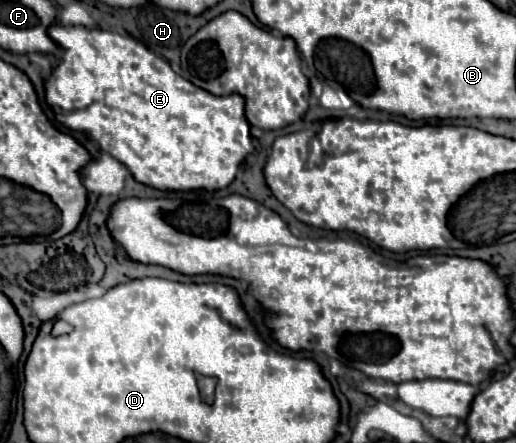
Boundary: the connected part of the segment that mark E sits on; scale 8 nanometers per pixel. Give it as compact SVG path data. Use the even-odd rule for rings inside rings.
M55 24L49 34L63 48L63 62L45 82L47 104L63 126L83 130L101 142L101 150L121 160L137 182L169 192L221 190L235 180L243 160L255 152L243 96L215 96L205 92L175 74L167 60L155 56L141 42L115 32Z

